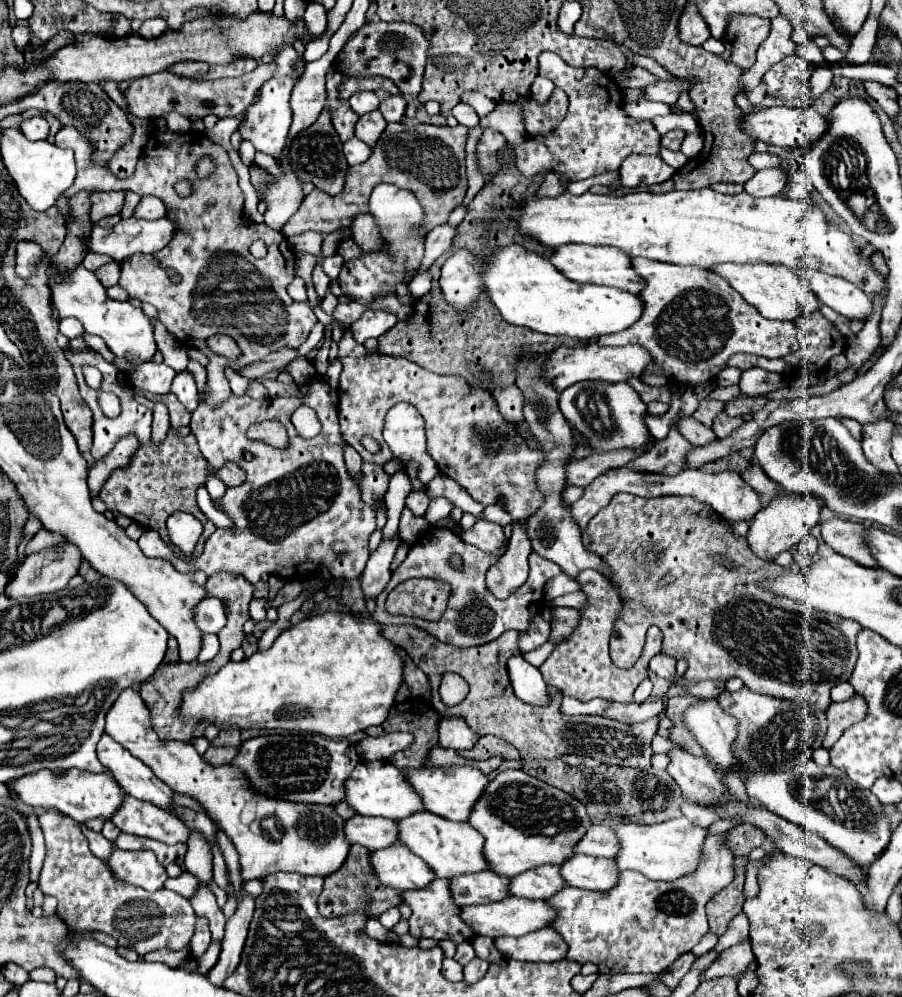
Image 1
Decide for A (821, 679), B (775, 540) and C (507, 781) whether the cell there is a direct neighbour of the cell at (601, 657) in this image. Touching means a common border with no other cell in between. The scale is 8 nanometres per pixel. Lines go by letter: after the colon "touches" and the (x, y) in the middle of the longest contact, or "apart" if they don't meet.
A: touches (612, 631)
B: apart
C: apart

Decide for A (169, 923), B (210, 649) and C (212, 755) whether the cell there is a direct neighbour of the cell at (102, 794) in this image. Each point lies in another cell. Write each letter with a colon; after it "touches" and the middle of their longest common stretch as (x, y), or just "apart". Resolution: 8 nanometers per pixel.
A: touches (62, 813)
B: apart
C: apart

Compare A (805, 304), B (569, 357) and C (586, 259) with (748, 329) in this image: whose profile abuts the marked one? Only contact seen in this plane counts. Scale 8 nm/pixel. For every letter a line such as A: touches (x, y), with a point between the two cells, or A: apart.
A: touches (746, 300)
B: touches (630, 344)
C: touches (638, 274)

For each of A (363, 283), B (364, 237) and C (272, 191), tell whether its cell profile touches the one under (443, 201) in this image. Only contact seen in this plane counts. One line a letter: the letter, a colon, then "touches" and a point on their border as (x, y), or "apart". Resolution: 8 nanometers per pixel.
A: touches (404, 189)
B: touches (356, 216)
C: touches (293, 214)

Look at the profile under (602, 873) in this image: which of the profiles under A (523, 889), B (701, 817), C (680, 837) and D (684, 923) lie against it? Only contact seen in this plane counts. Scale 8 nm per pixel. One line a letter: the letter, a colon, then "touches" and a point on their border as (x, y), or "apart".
A: touches (562, 875)
B: apart
C: touches (617, 865)
D: touches (595, 890)

